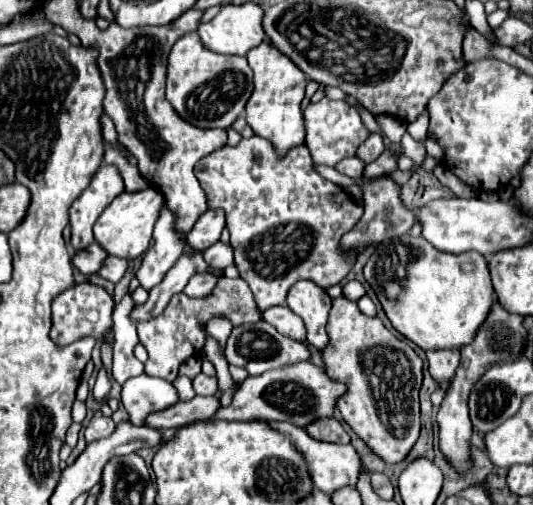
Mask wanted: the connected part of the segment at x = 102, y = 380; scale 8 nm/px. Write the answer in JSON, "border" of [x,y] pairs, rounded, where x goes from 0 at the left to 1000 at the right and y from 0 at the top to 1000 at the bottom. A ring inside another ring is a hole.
{"border":[[[189,729],[186,733],[186,745],[182,745],[182,756],[174,764],[174,788],[178,796],[197,796],[205,788],[205,772],[208,772],[208,756],[205,756],[205,745],[201,745],[201,733]]]}

